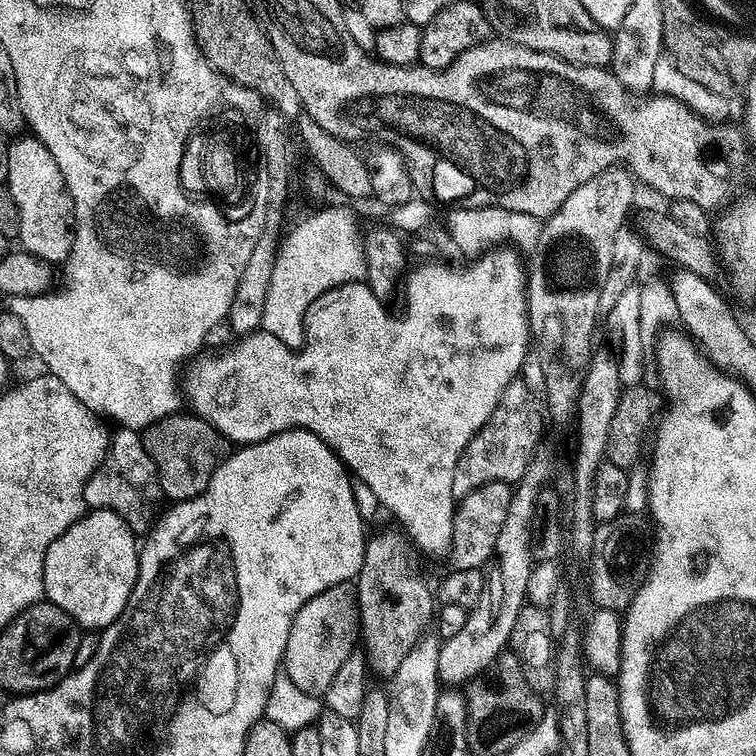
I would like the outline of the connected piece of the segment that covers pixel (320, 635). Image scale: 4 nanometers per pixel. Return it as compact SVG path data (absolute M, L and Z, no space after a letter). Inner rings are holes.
M352 582L335 584L326 590L322 590L314 598L310 598L296 611L292 618L290 634L284 643L284 654L282 657L283 671L288 674L298 690L308 695L323 697L328 687L333 682L338 670L347 660L353 659L355 648L358 648L358 641L361 639L362 629L360 627L360 602L356 597L356 585Z

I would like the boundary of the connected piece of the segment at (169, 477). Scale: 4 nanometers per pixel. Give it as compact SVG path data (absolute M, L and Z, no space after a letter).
M184 410L174 412L171 416L159 420L158 423L151 424L146 429L146 436L148 436L146 451L149 458L156 464L156 471L160 474L161 491L165 497L169 496L169 501L172 502L192 500L202 495L210 486L211 476L216 468L223 463L230 452L230 442L219 430L210 426L210 422L206 422L201 416L189 414Z

